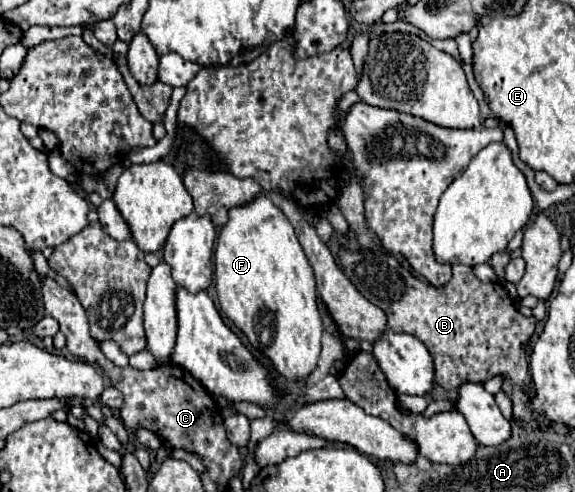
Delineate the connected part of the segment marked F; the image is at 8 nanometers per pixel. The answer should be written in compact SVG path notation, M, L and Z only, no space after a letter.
M261 194L251 204L229 210L229 222L221 228L215 250L215 282L221 310L245 334L249 344L257 346L261 354L267 356L279 376L287 382L297 382L315 370L321 354L323 322L317 308L313 268L295 236L293 226L269 200L269 196Z

